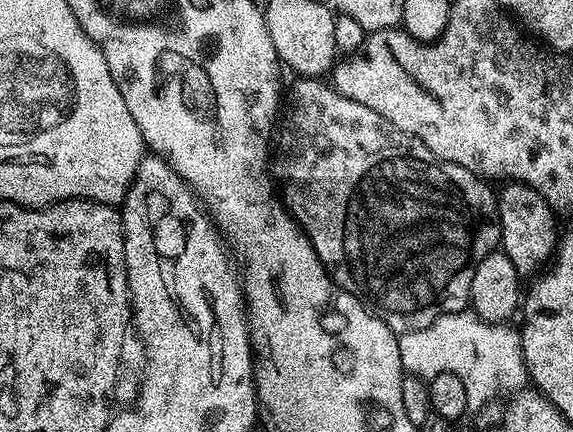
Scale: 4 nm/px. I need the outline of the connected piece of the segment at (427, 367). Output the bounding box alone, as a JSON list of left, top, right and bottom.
[399,309,529,412]

